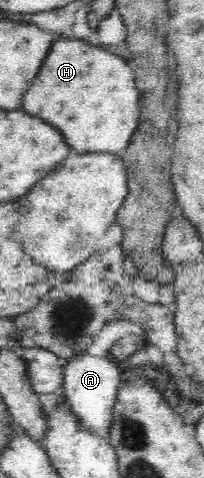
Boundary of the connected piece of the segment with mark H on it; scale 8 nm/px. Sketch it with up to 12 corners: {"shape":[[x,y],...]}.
{"shape":[[53,42],[23,110],[79,154],[121,152],[140,122],[121,55]]}

